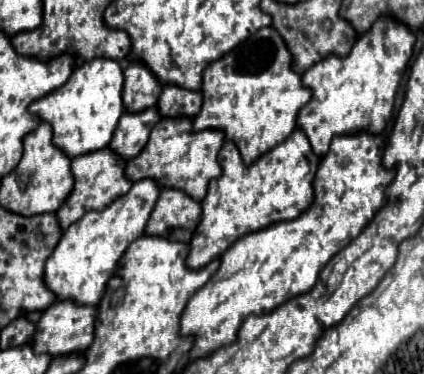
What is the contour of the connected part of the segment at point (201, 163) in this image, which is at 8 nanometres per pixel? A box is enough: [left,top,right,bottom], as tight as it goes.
[127,117,225,201]

